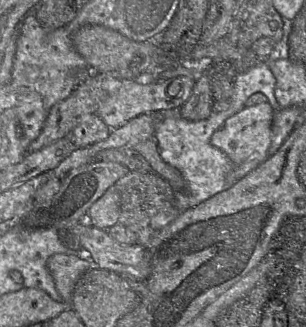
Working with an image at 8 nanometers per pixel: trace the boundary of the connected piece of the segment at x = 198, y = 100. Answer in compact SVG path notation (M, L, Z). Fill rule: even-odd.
M212 62L210 67L202 74L202 76L196 81L195 87L193 89L192 95L188 99L188 101L181 107L179 108L179 114L181 115L182 118L190 120L190 121L199 121L208 118L213 109L213 103L214 103L214 97L213 97L213 92L212 92L212 81L210 79L210 68L215 64L216 62Z

